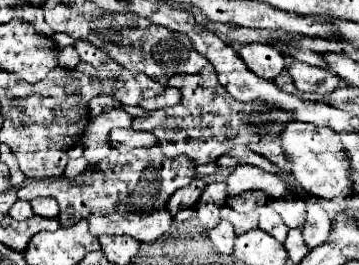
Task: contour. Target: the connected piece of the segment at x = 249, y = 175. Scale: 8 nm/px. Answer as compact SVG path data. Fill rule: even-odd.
M247 164L235 166L233 172L227 176L227 194L235 196L247 190L263 190L271 198L289 194L285 182L281 182L277 176L263 172L261 168L255 168L255 166L247 166Z

